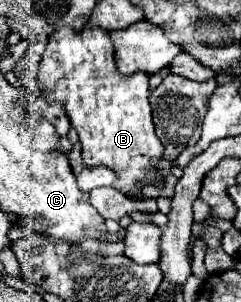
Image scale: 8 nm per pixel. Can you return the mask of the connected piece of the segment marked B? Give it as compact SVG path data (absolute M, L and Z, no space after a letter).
M82 27L80 31L76 29L56 29L50 39L48 47L42 55L40 61L40 71L38 71L38 81L42 83L44 89L50 91L50 99L62 101L66 107L66 113L70 117L72 127L80 135L82 143L82 159L84 165L106 165L118 173L118 183L114 189L122 191L124 195L132 199L142 199L138 185L146 181L156 181L156 185L162 185L164 179L158 179L158 171L152 169L150 159L152 157L162 157L164 145L154 133L154 123L152 123L152 109L150 109L150 85L148 85L148 75L146 73L134 73L134 75L122 75L116 69L116 59L114 59L114 45L110 39L110 31L100 29L100 27Z

